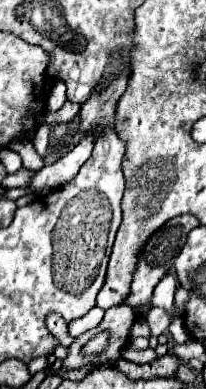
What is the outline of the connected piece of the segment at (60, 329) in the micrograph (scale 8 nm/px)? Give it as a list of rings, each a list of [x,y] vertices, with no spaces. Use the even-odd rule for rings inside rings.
[[[50,314],[46,318],[46,326],[52,332],[52,336],[62,344],[62,346],[70,346],[72,344],[72,336],[68,336],[68,332],[64,332],[64,320],[58,314]]]

